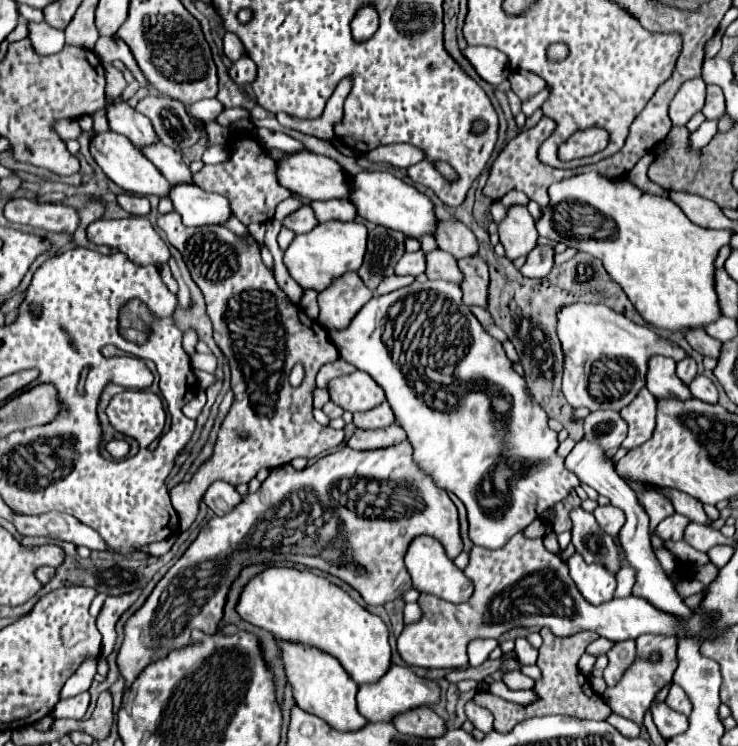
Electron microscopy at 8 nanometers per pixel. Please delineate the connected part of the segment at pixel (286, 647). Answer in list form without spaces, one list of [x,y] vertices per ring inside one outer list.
[[[276,638],[276,644],[282,652],[286,680],[292,686],[292,696],[298,708],[322,718],[324,722],[328,722],[332,728],[338,730],[358,730],[366,724],[364,716],[356,710],[358,684],[346,674],[346,670],[334,656],[298,642],[284,642]]]

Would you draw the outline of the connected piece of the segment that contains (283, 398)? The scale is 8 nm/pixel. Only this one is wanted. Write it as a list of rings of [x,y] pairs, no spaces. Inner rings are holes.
[[[170,212],[158,218],[158,226],[166,232],[168,242],[182,254],[192,280],[198,284],[198,288],[204,294],[206,300],[206,312],[208,318],[212,320],[214,326],[214,340],[218,348],[224,352],[230,364],[232,372],[232,392],[234,392],[234,402],[230,406],[228,416],[224,418],[218,438],[214,444],[214,454],[198,468],[198,472],[192,476],[190,482],[180,482],[170,490],[172,506],[178,512],[180,518],[180,530],[188,530],[190,524],[198,516],[198,504],[208,490],[208,486],[214,480],[226,480],[234,486],[250,482],[260,468],[278,468],[288,464],[296,456],[304,458],[314,458],[320,452],[326,452],[330,448],[336,448],[340,442],[344,442],[344,432],[320,426],[314,416],[312,416],[312,390],[314,390],[314,378],[320,366],[326,362],[332,362],[338,358],[336,346],[330,342],[328,332],[314,320],[310,320],[298,306],[294,306],[286,294],[278,288],[272,270],[266,268],[266,264],[260,258],[260,244],[252,238],[252,244],[234,232],[230,232],[224,226],[198,226],[198,228],[188,228],[182,224],[182,218],[178,212]],[[294,364],[304,364],[306,368],[306,378],[300,388],[292,388],[288,384],[288,374]],[[258,370],[264,370],[266,374],[266,388],[260,392],[252,392],[248,388],[250,382],[254,382],[254,374]],[[246,430],[248,438],[240,440],[238,432]]]

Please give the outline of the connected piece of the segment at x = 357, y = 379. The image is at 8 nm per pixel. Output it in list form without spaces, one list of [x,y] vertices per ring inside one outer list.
[[[362,370],[330,380],[328,392],[330,400],[348,412],[366,412],[386,400],[384,390]]]

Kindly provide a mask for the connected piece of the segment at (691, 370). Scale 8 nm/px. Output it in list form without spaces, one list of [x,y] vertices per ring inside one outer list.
[[[686,358],[686,360],[678,362],[678,378],[686,386],[690,386],[690,380],[694,380],[694,376],[696,376],[696,362],[692,358]]]

